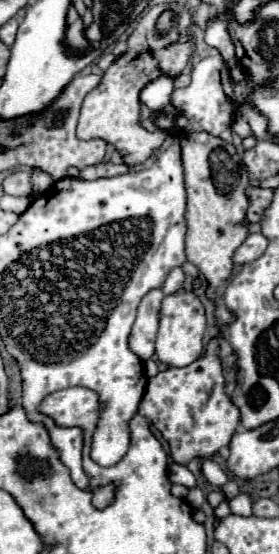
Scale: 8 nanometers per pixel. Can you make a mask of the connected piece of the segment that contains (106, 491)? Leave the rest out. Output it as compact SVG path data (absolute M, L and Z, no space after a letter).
M104 486L100 490L94 490L94 506L104 508L108 502L112 502L112 486Z

